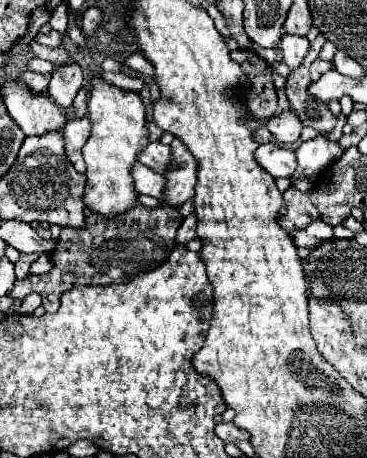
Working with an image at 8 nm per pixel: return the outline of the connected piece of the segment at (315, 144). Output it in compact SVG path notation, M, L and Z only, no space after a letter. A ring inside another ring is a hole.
M319 135L311 141L301 143L301 147L295 151L299 167L295 171L295 177L299 175L317 175L319 171L333 165L337 159L341 159L343 149L339 141L331 141L325 135Z

